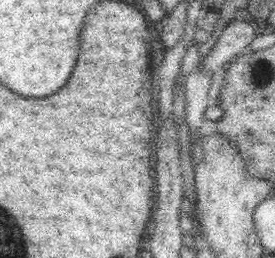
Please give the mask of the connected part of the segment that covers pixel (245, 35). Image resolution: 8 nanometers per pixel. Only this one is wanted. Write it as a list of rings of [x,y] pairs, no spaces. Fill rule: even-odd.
[[[236,18],[224,28],[214,48],[208,56],[200,60],[199,64],[208,65],[216,72],[226,60],[243,54],[244,48],[248,47],[255,37],[256,28],[250,24],[250,21]]]

